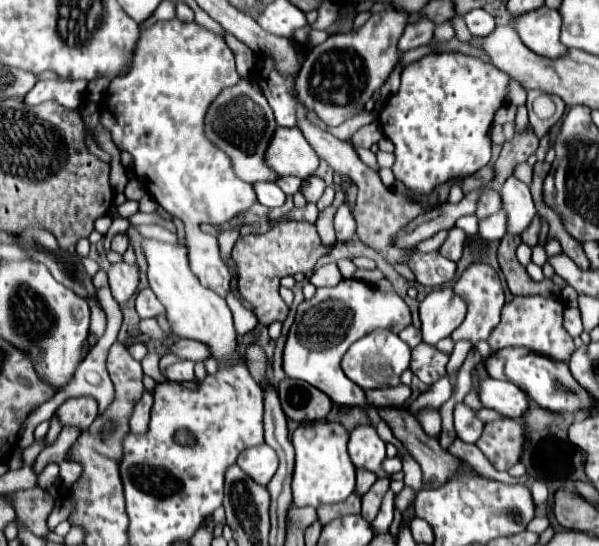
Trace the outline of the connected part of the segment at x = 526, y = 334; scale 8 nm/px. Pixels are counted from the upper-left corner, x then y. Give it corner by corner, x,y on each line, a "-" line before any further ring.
515,296
509,304
505,304
501,322
493,330
493,336
489,338
489,346
493,352
499,352
509,346
525,346
537,354
545,354
555,360
569,360
573,354
573,338
565,332
561,320
563,320
563,308
565,304
561,300
543,298
543,296

